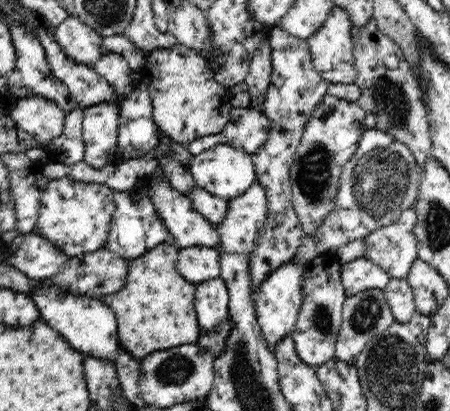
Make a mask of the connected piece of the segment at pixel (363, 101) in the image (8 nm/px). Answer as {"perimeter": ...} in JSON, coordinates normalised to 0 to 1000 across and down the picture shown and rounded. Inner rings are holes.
{"perimeter":[[[831,44],[802,73],[798,90],[784,97],[784,109],[787,161],[793,170],[791,204],[802,214],[796,253],[816,277],[827,275],[833,282],[838,314],[893,343],[918,370],[929,409],[940,409],[949,387],[962,380],[953,292],[938,236],[922,231],[929,214],[927,192],[898,148],[889,114],[833,63]],[[864,134],[878,134],[878,144],[887,148],[887,161],[876,170],[860,165],[856,153]]]}

